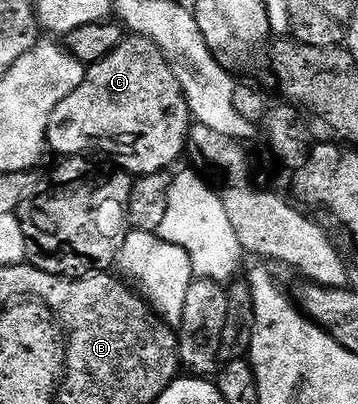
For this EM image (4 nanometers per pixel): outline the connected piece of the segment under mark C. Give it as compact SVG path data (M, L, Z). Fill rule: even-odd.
M128 36L118 48L114 48L114 52L110 52L110 56L106 56L106 60L91 63L84 71L82 84L78 84L78 88L74 88L74 92L70 92L70 96L66 96L66 100L62 100L62 104L58 104L48 125L48 148L53 155L56 153L60 154L59 156L103 156L115 163L119 169L127 170L133 176L153 174L159 170L172 168L172 165L179 160L180 153L182 155L185 153L188 144L188 131L193 122L192 113L188 110L188 101L184 98L184 89L180 86L180 81L176 78L171 63L164 59L164 53L149 38Z

